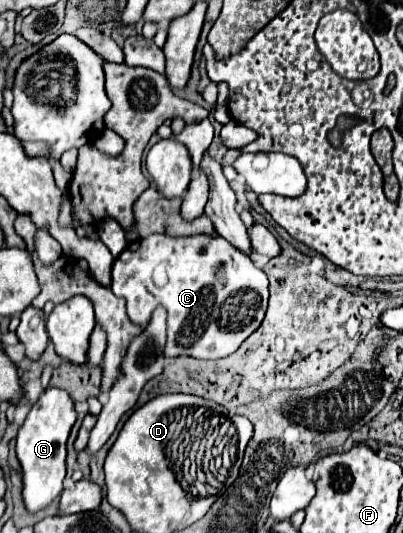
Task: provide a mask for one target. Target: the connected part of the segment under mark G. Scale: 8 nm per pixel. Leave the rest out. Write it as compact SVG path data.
M46 388L18 430L16 454L22 464L22 500L30 514L52 504L62 492L66 476L66 440L76 422L72 398L60 388Z

